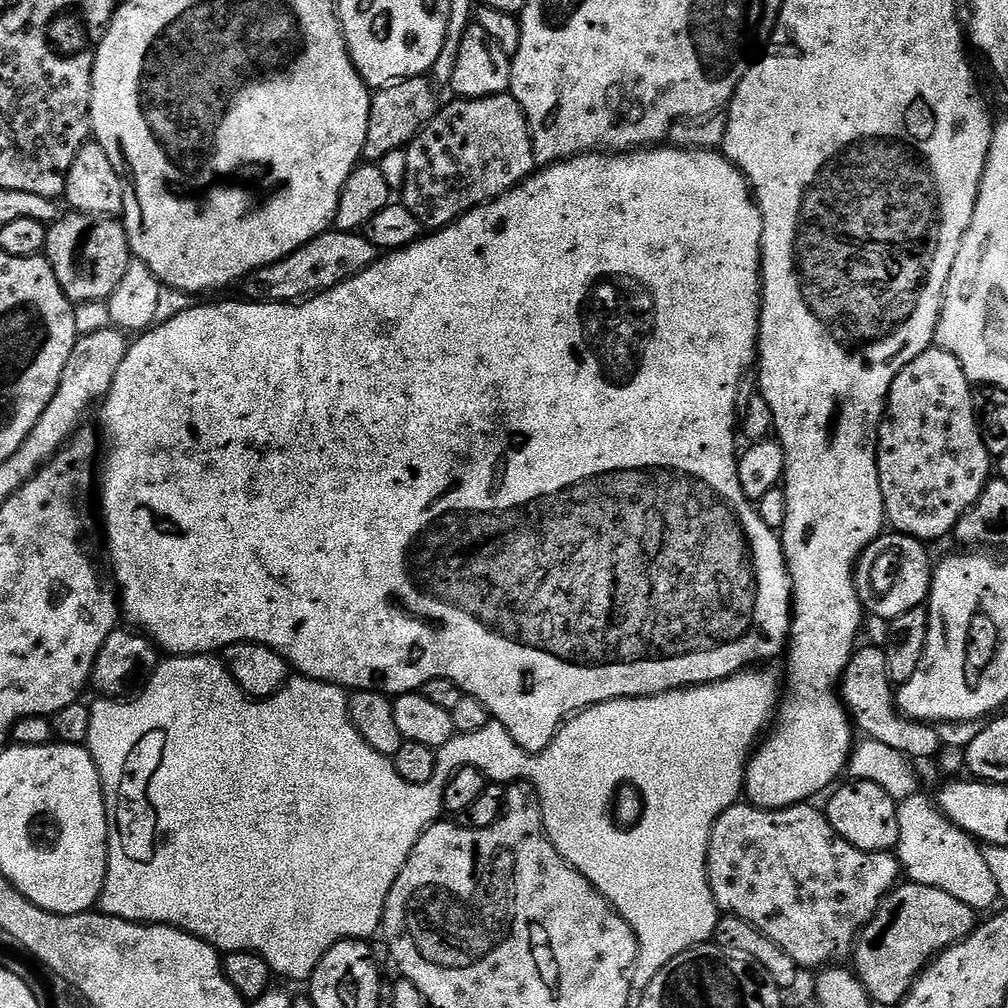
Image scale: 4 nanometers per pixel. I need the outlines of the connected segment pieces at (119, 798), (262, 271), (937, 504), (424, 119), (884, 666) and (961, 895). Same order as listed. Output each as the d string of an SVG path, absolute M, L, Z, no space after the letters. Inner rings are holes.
M212 654L165 659L152 675L152 681L139 696L127 702L100 698L97 699L97 704L91 705L90 734L86 747L96 764L104 787L104 805L108 811L110 829L108 873L104 879L104 892L98 901L99 911L104 915L117 916L135 924L166 924L180 929L181 932L199 936L224 954L257 952L277 977L285 976L288 980L311 981L318 962L322 962L325 954L339 940L364 940L372 938L368 936L374 935L375 932L377 935L381 931L384 903L402 866L406 866L425 828L437 823L441 819L440 812L445 811L444 791L448 780L457 768L478 768L489 781L512 780L508 782L527 782L531 785L535 795L542 801L542 821L544 820L542 828L549 842L556 847L560 857L571 868L579 870L607 898L609 904L634 930L637 947L636 962L630 973L630 979L637 993L645 992L648 983L658 974L658 970L662 970L662 966L678 958L678 954L712 940L722 913L716 907L714 894L710 890L708 881L708 843L712 837L712 827L715 826L716 819L741 799L745 791L744 774L754 751L754 745L761 739L762 733L769 727L777 711L778 701L782 696L782 676L781 673L779 676L774 669L768 668L772 666L736 672L724 680L714 681L713 684L697 684L686 688L675 688L672 692L659 692L657 696L631 696L595 704L593 708L586 708L571 717L556 733L555 738L552 739L552 745L539 754L522 751L501 724L490 722L474 734L457 734L450 742L446 742L446 746L437 751L434 778L430 778L430 782L407 784L398 774L395 763L389 757L374 751L352 725L352 719L348 713L350 696L345 689L321 680L292 678L275 696L270 696L266 700L253 700L241 690L236 679L228 673L227 667L216 660L219 659ZM620 780L632 780L632 784L638 785L644 792L644 796L648 796L648 812L644 815L644 821L628 832L620 832L608 821L608 796L612 796L612 791L616 789L616 784L620 784Z
M329 230L321 236L315 236L286 258L265 268L259 268L243 281L242 289L244 288L245 294L248 295L245 297L257 304L292 306L354 278L370 267L377 258L378 249L368 241L367 235Z
M933 346L926 349L914 362L900 371L888 391L884 406L884 421L880 424L880 438L876 442L878 478L882 486L884 514L902 536L931 542L943 536L951 537L956 523L978 502L982 490L994 472L994 458L982 446L982 434L974 418L974 388L966 378L958 358L945 348Z
M427 75L401 78L379 89L372 97L363 159L378 162L391 151L407 149L415 136L436 117L438 103L435 90L433 81Z
M857 647L852 653L850 662L840 680L839 695L844 707L855 727L860 728L865 737L874 742L882 742L882 746L890 746L890 750L898 750L898 754L908 757L913 762L939 757L940 736L931 723L922 720L909 720L901 716L896 706L896 692L888 673L888 654L883 647Z
M924 794L899 801L897 808L899 842L894 850L903 873L911 883L944 890L977 912L997 903L999 896L994 878L986 867L983 849L973 837L952 823Z

